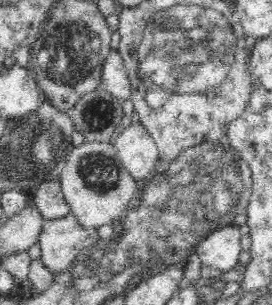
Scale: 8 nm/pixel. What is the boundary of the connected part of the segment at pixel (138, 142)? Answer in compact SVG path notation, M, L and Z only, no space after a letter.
M140 122L121 127L113 138L114 149L122 167L143 185L154 174L155 163L159 158L155 140Z

